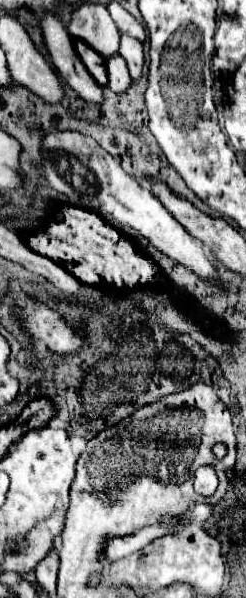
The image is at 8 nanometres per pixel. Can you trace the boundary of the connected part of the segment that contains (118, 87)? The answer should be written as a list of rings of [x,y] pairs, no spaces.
[[[118,55],[118,57],[108,59],[106,65],[108,65],[108,77],[110,77],[108,87],[110,87],[116,95],[124,95],[124,93],[132,87],[132,77],[130,77],[130,73],[128,73],[126,61]]]

